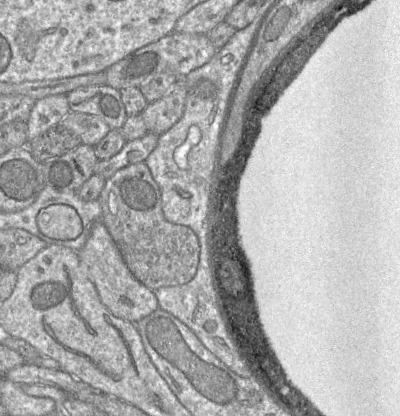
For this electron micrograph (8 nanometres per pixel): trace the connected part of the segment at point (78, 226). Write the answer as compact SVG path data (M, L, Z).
M54 204L40 210L37 215L38 229L55 240L71 240L82 232L82 220L77 211L64 204Z

